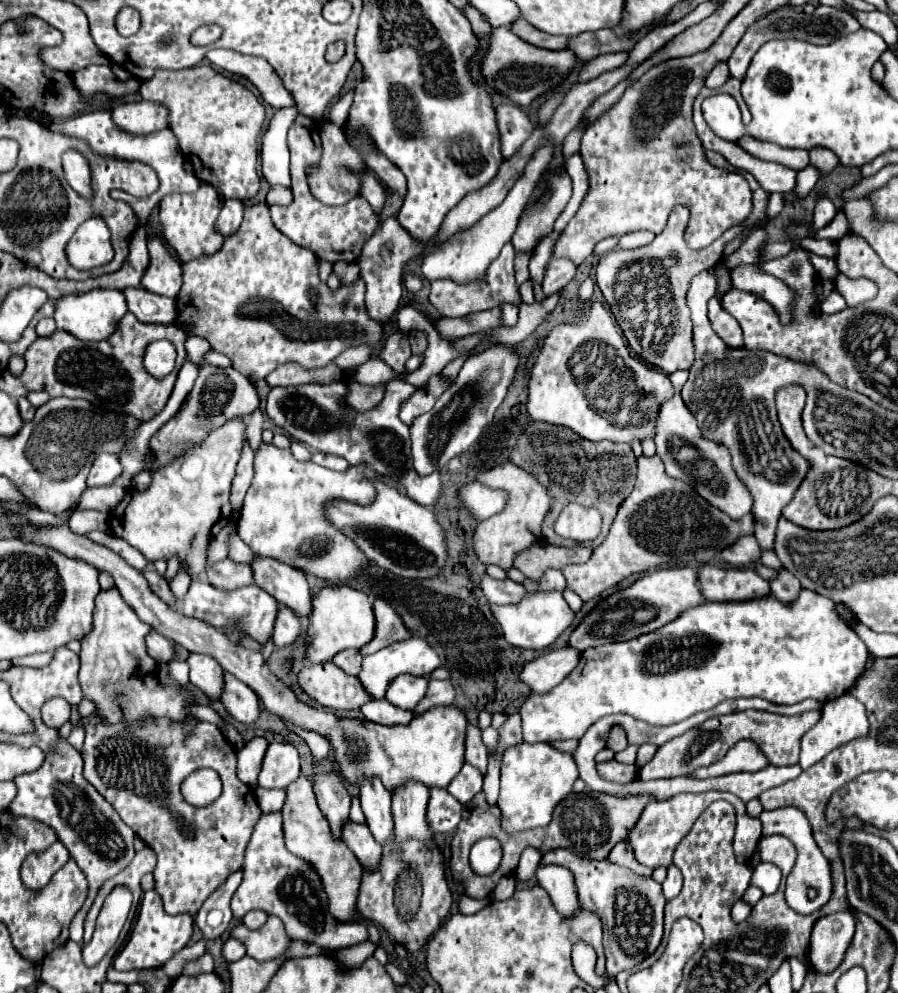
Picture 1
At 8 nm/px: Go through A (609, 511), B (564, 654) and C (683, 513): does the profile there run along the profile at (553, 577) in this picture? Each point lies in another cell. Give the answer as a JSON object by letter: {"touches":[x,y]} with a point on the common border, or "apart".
{"A":"apart","B":"apart","C":{"touches":[565,578]}}

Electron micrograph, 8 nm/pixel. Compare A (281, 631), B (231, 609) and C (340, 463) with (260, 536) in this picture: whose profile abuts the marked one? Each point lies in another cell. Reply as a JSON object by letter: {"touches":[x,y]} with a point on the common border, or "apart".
{"A":"apart","B":"apart","C":{"touches":[327,467]}}

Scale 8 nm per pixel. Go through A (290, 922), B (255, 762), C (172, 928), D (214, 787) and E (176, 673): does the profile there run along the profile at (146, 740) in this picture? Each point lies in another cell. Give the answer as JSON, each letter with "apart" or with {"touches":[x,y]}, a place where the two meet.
{"A":{"touches":[248,841]},"B":{"touches":[237,775]},"C":{"touches":[166,910]},"D":{"touches":[210,802]},"E":"apart"}

